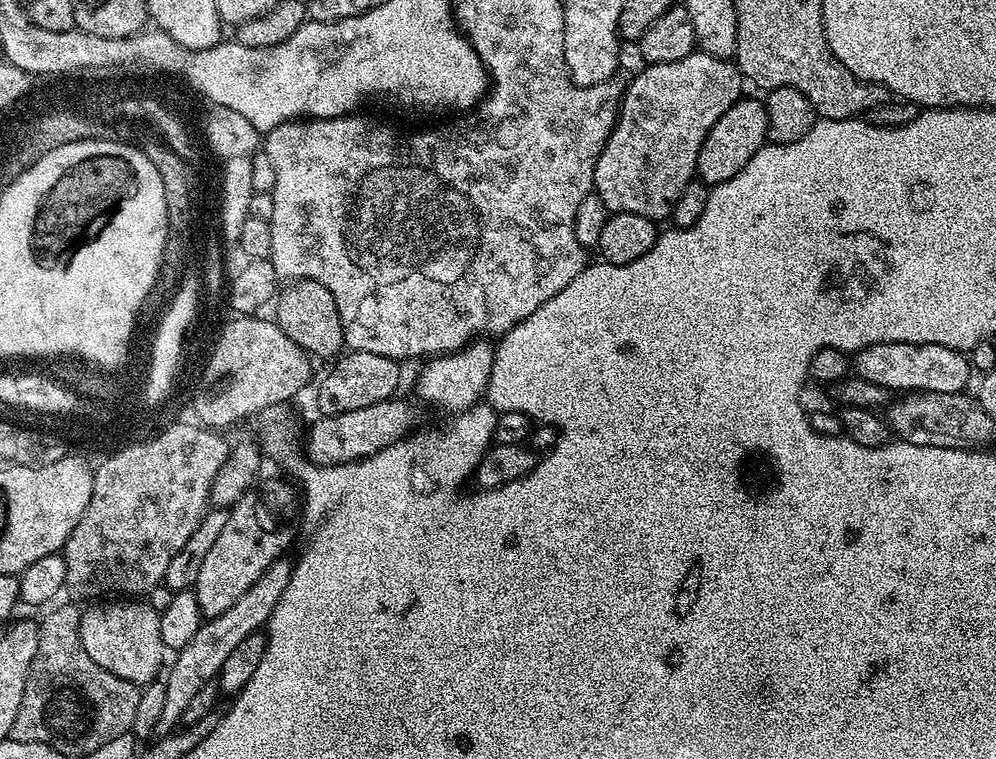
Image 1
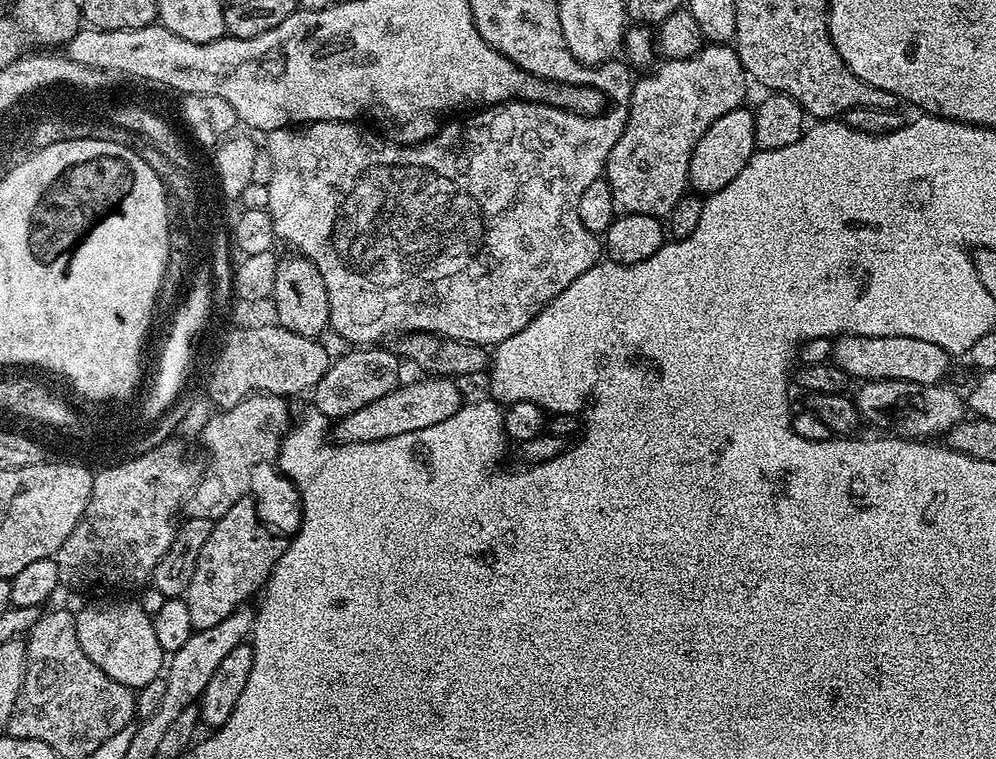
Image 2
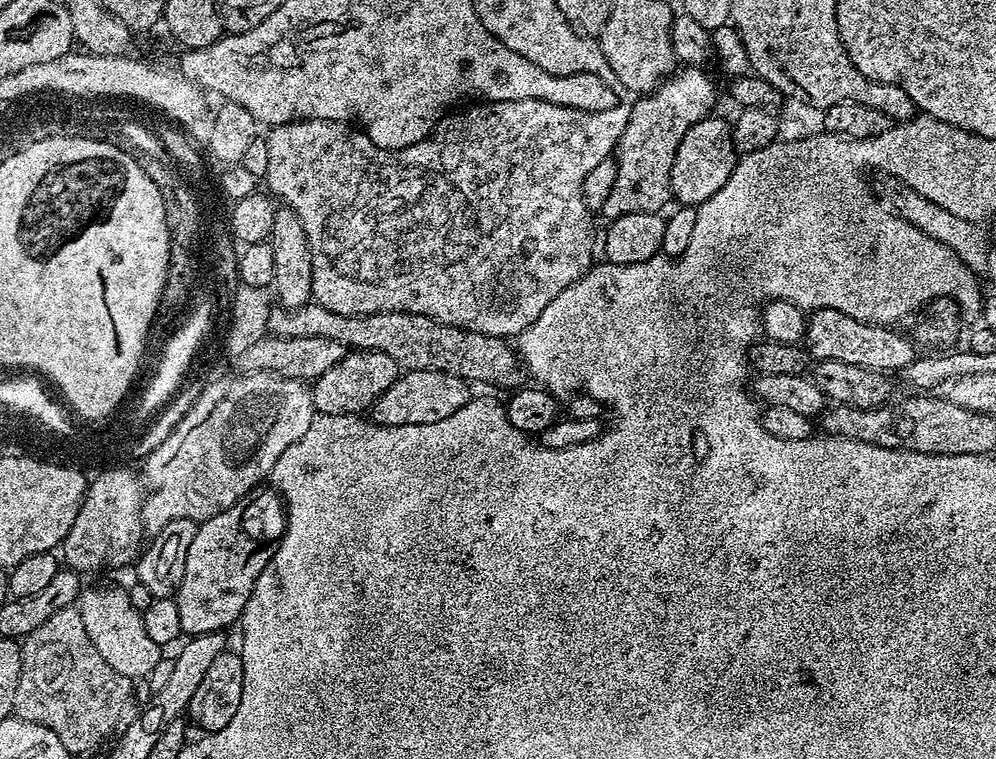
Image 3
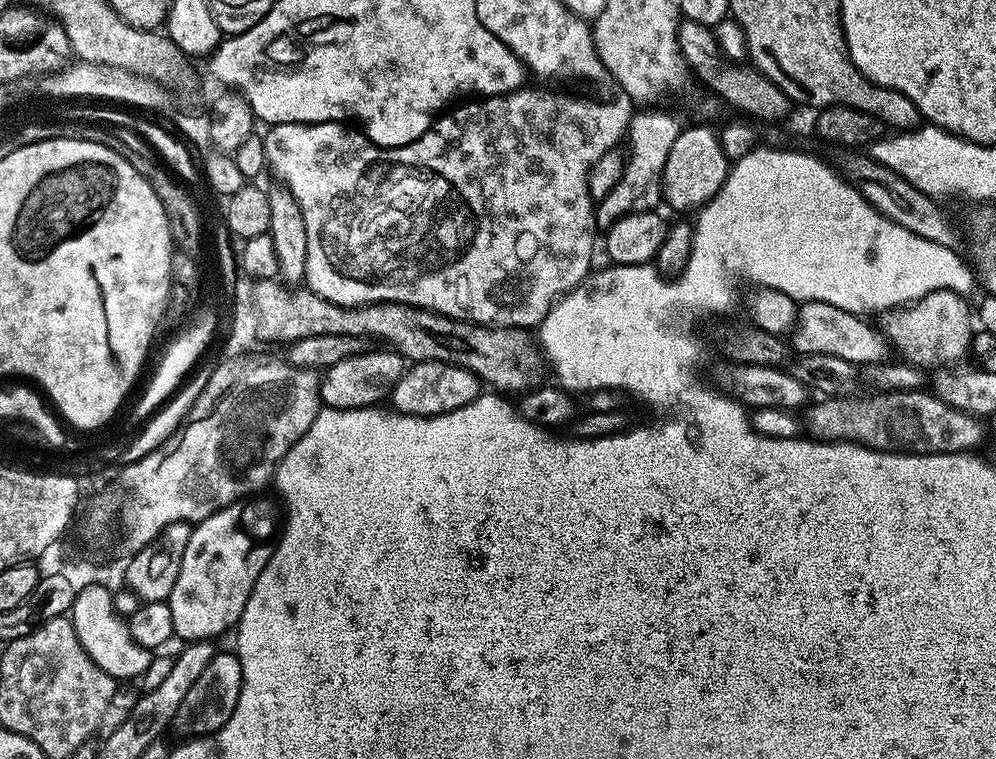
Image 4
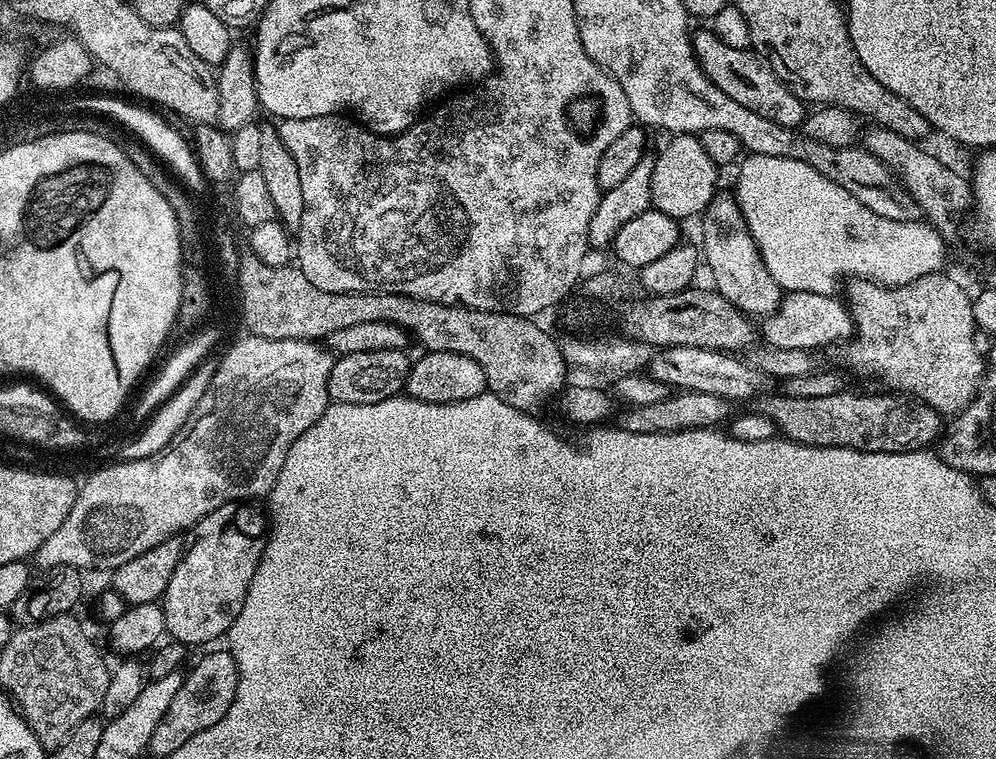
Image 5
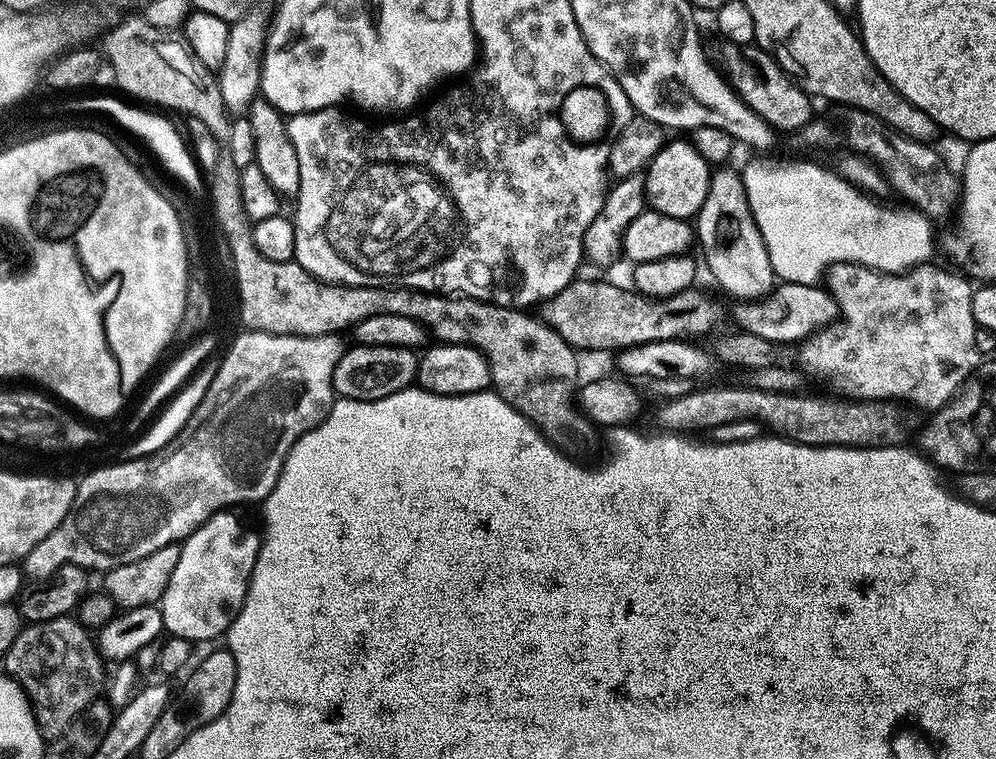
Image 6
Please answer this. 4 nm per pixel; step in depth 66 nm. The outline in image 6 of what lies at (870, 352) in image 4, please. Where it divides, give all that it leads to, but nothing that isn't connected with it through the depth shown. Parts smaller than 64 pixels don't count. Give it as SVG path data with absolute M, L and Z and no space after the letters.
M777 283L769 295L761 299L749 299L737 303L732 316L736 319L737 329L758 335L772 341L777 346L807 339L824 325L837 319L838 313L834 298L823 287L816 284L785 284Z

